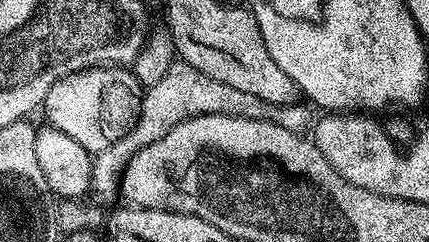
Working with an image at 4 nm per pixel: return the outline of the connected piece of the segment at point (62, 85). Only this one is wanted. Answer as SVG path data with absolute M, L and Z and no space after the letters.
M100 65L90 67L84 71L74 71L72 75L61 77L53 89L45 97L42 110L47 111L46 122L50 126L61 129L68 137L73 137L77 145L81 145L86 151L98 153L107 151L117 141L121 141L132 129L139 119L143 108L144 87L137 81L134 70L123 65Z

